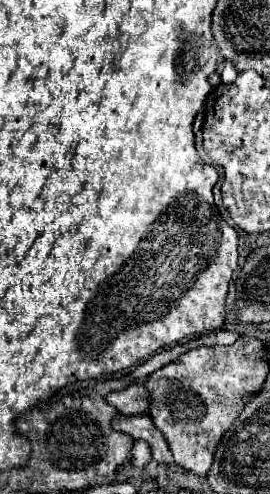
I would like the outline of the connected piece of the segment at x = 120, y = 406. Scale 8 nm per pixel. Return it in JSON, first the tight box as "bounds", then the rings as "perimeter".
{"bounds":[106,384,148,414],"perimeter":[[[132,384],[126,390],[118,390],[108,394],[106,398],[108,404],[116,406],[118,412],[122,414],[144,414],[148,412],[148,392],[144,390],[142,384]]]}

